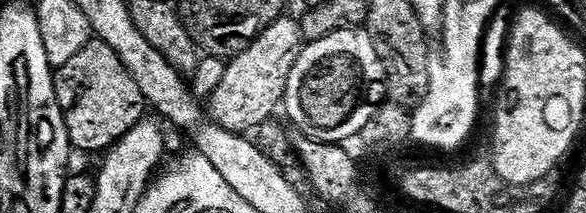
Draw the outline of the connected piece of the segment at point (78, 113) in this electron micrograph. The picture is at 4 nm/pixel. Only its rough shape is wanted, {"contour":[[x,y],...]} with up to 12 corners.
{"contour":[[89,39],[55,69],[77,153],[103,153],[145,119],[138,82]]}

